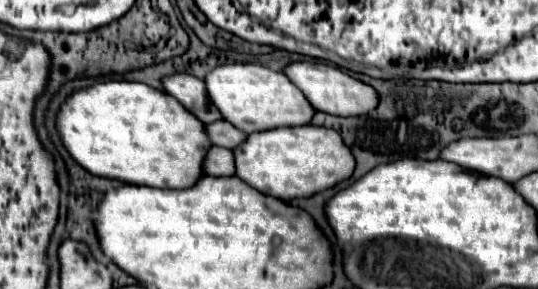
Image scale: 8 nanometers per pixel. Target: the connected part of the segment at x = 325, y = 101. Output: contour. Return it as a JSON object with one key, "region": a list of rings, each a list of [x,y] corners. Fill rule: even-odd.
{"region":[[[294,62],[284,72],[298,88],[302,88],[310,104],[320,112],[332,116],[364,116],[378,106],[378,92],[372,86],[348,76],[336,66],[324,62]]]}

